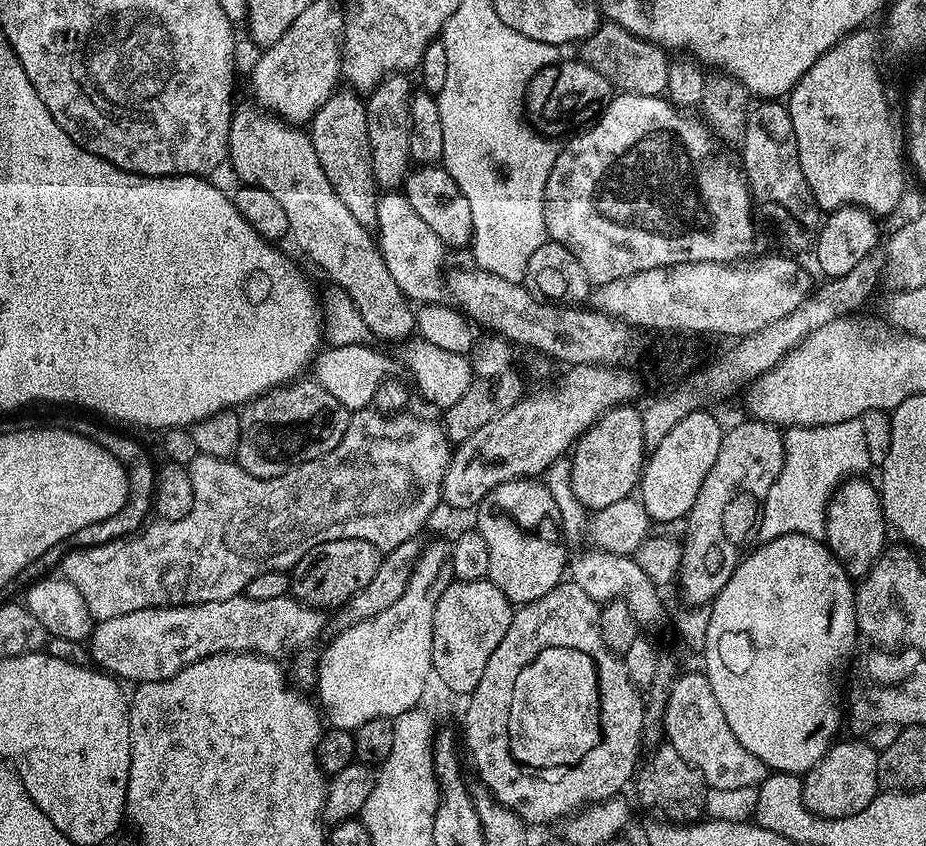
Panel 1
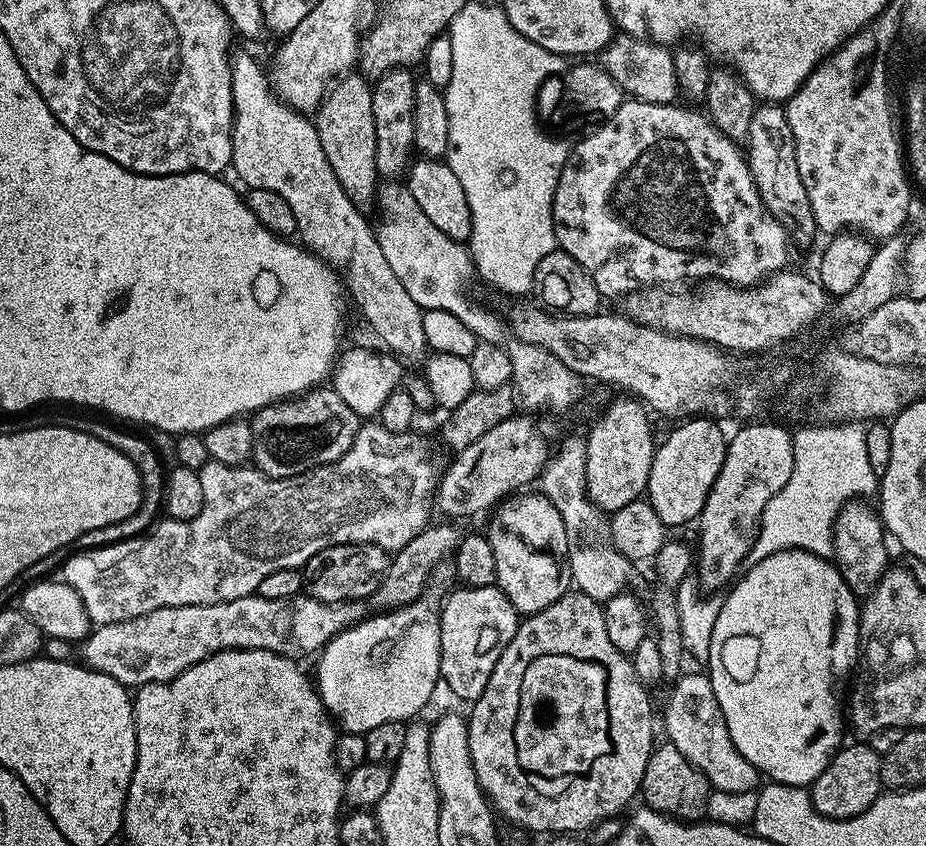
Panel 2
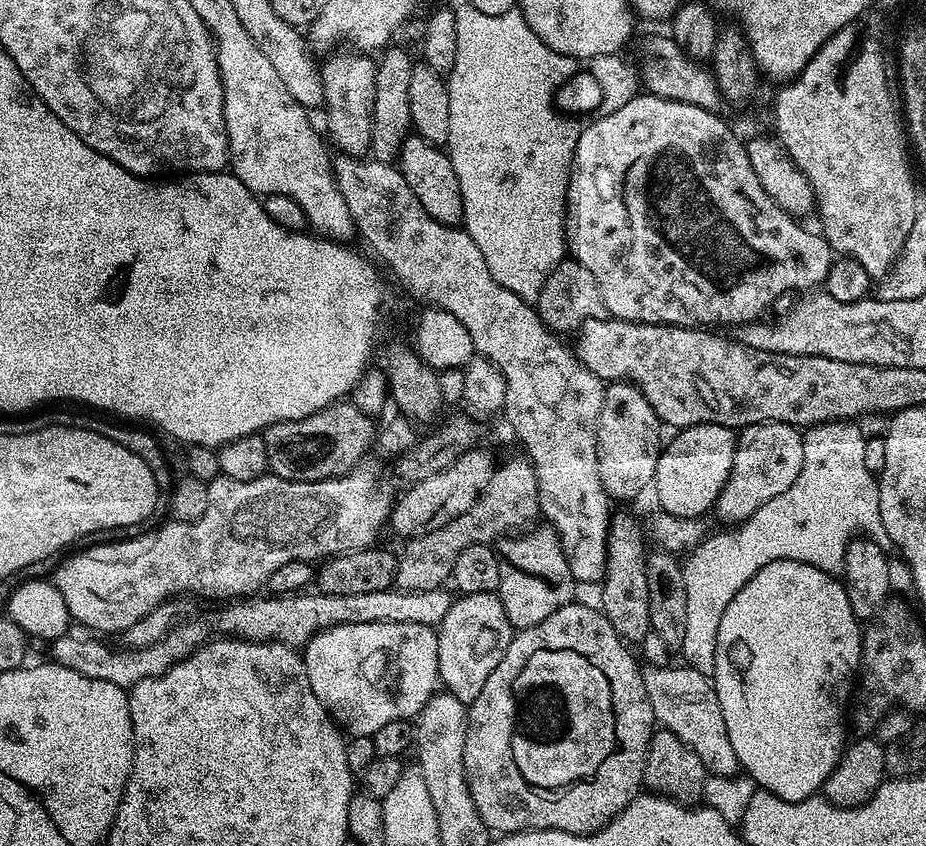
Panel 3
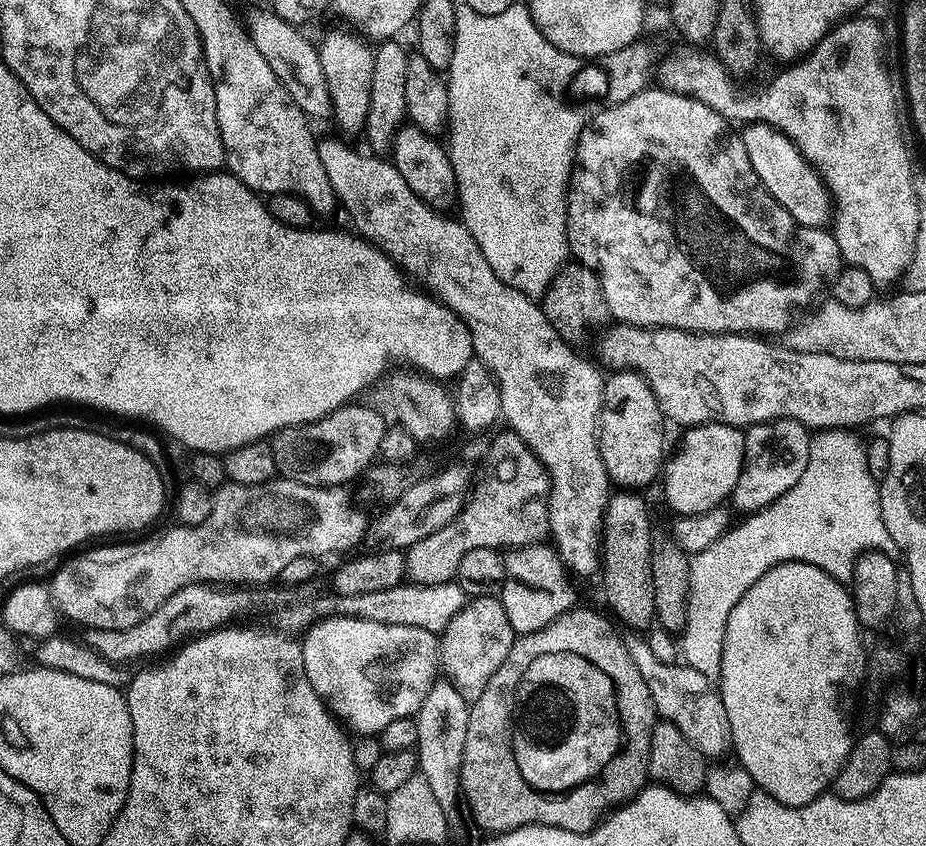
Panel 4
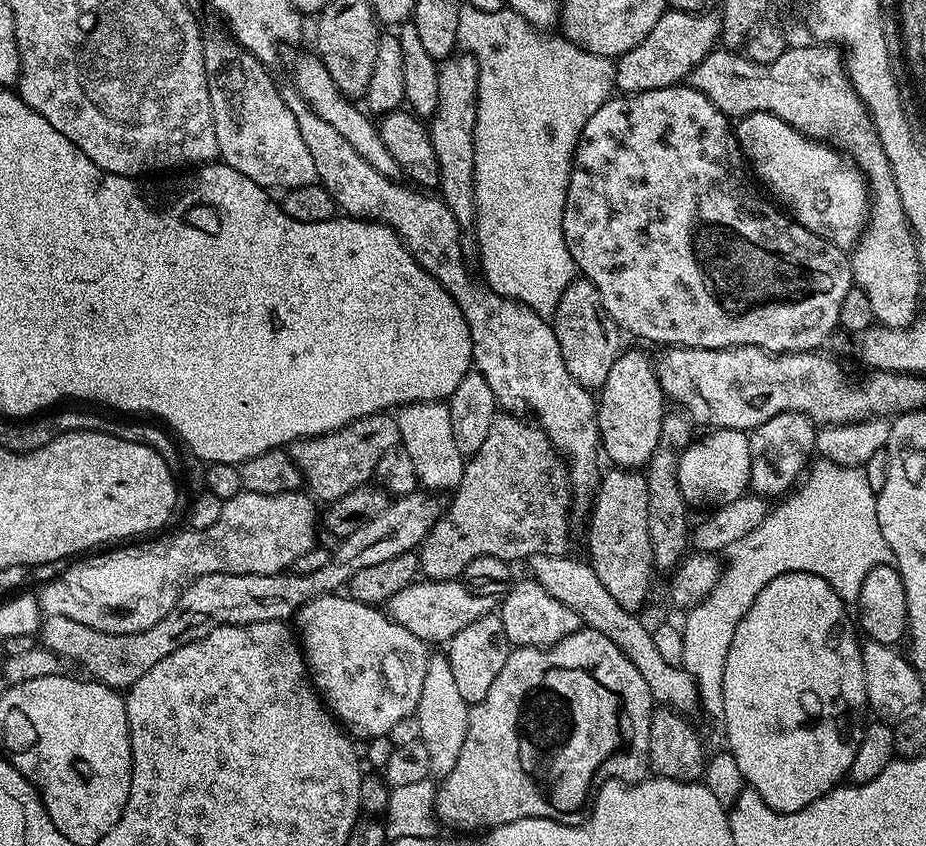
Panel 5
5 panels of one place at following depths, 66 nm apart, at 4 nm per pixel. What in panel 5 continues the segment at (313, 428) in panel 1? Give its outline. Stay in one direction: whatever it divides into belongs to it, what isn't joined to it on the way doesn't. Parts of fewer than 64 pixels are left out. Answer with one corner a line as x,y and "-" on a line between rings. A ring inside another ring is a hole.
377,414
364,416
361,420
356,420
344,428
327,432
321,436
306,436
302,440
295,440
292,444
287,445
286,451
289,458
293,460
294,466
301,472
301,478
307,491
317,501
333,502
349,494
355,488
367,485
376,476
376,467
382,456
399,444
400,431
396,425
395,415

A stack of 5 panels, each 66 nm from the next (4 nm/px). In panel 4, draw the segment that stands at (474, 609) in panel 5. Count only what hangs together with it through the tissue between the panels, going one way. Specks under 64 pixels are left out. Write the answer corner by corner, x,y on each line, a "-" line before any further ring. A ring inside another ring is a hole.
405,582
390,590
374,590
371,594
350,594
349,596
321,594
314,601
314,607
320,611
320,614
357,616
359,620
369,620
375,624
414,626
418,630
437,634
443,633
444,627
462,611
465,605
466,594
455,582
434,586

